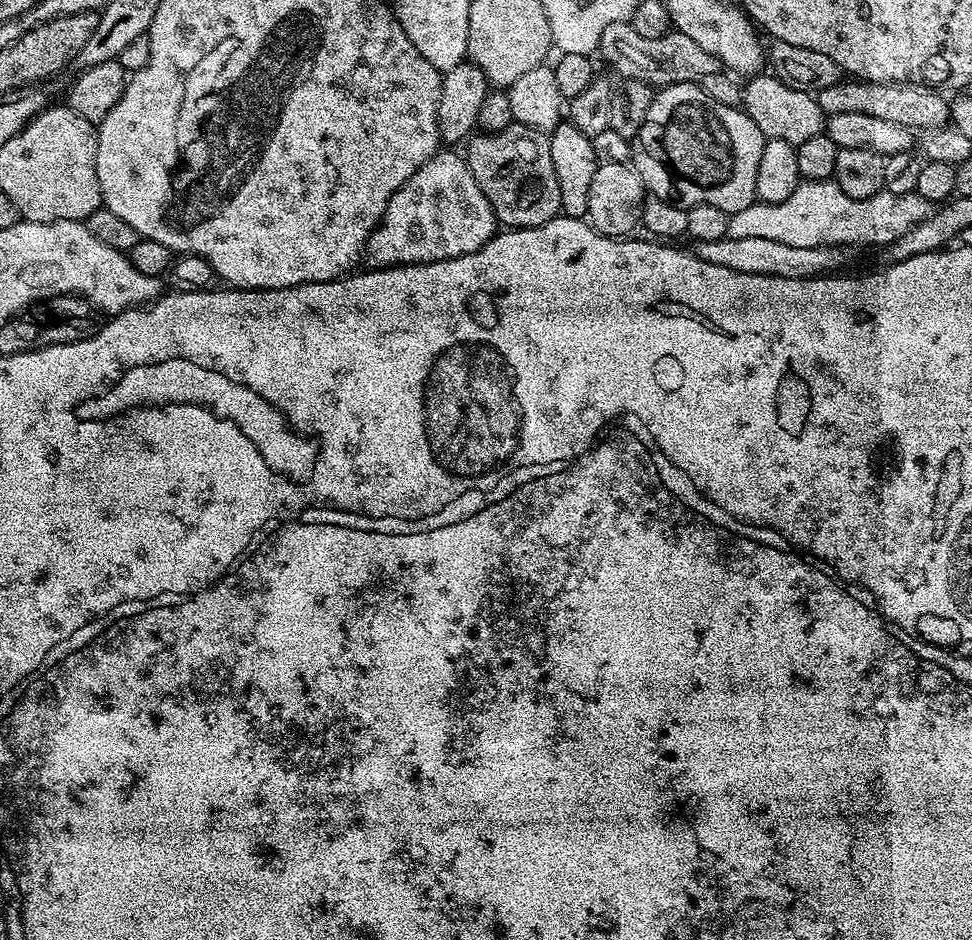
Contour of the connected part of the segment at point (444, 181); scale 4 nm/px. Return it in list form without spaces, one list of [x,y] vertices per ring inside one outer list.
[[[440,150],[393,194],[384,219],[368,239],[366,260],[373,269],[449,260],[482,250],[497,231],[494,210],[478,190],[467,159],[456,150]]]

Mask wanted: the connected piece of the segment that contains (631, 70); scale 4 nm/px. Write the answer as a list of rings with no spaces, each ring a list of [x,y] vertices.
[[[631,23],[611,24],[600,36],[598,56],[601,56],[614,71],[617,77],[626,80],[644,80],[653,86],[665,84],[690,84],[706,78],[706,74],[721,71],[720,60],[710,50],[702,50],[694,38],[686,38],[686,34],[669,30],[665,36],[651,40],[642,38]]]

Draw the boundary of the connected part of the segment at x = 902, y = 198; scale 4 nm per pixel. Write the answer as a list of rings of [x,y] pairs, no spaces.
[[[804,180],[790,198],[777,204],[755,203],[728,217],[728,235],[732,238],[771,238],[790,246],[849,246],[877,244],[883,246],[900,238],[918,222],[932,215],[934,206],[918,193],[890,194],[883,191],[870,198],[850,198],[842,194],[832,180]]]

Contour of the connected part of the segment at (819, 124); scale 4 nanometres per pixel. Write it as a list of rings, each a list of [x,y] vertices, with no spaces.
[[[756,74],[749,80],[752,81],[742,88],[742,110],[751,118],[754,126],[762,130],[765,138],[797,145],[825,131],[826,117],[813,93],[794,90],[771,74]]]

